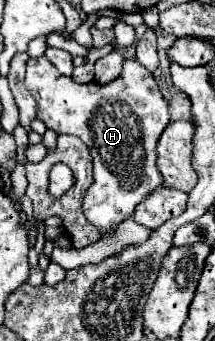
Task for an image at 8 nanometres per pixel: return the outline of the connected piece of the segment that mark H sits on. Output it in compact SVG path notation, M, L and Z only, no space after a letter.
M40 56L40 58L28 58L26 86L38 102L36 116L44 120L46 128L54 130L56 134L74 134L82 138L84 144L90 146L90 154L94 158L94 184L92 188L88 188L82 208L86 218L98 230L102 230L104 236L114 234L118 224L128 216L132 216L138 200L144 200L148 192L156 190L162 184L160 172L156 168L156 144L160 134L168 126L170 116L168 116L168 104L160 94L154 76L140 62L126 58L122 64L122 72L116 80L108 84L98 84L98 82L78 84L72 80L72 76L60 74L48 58Z

